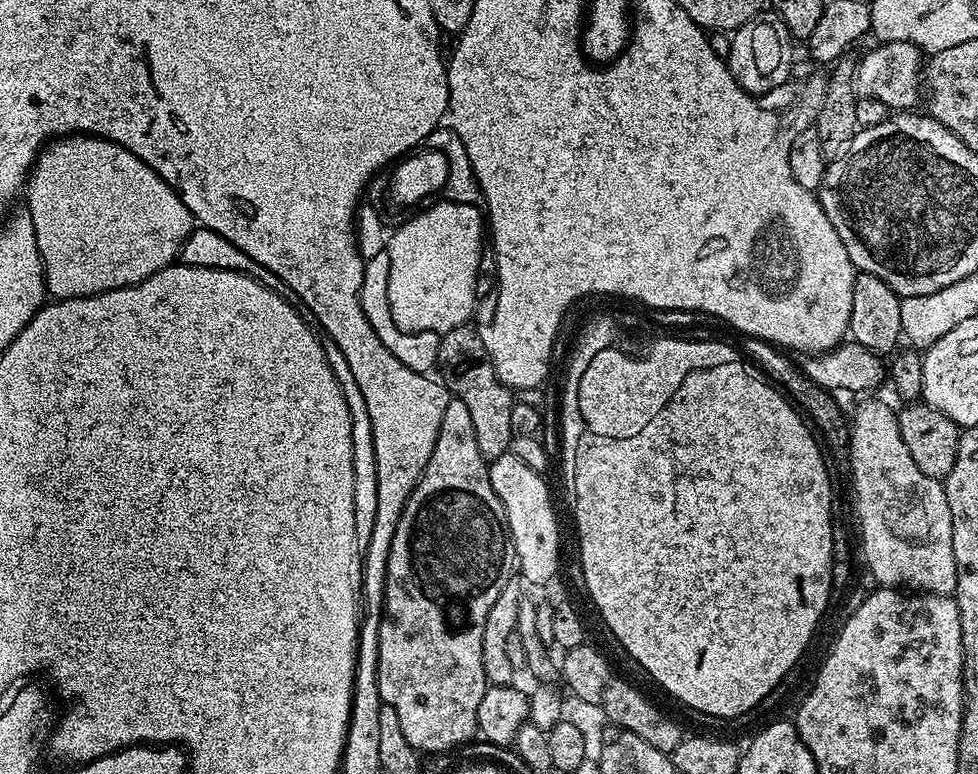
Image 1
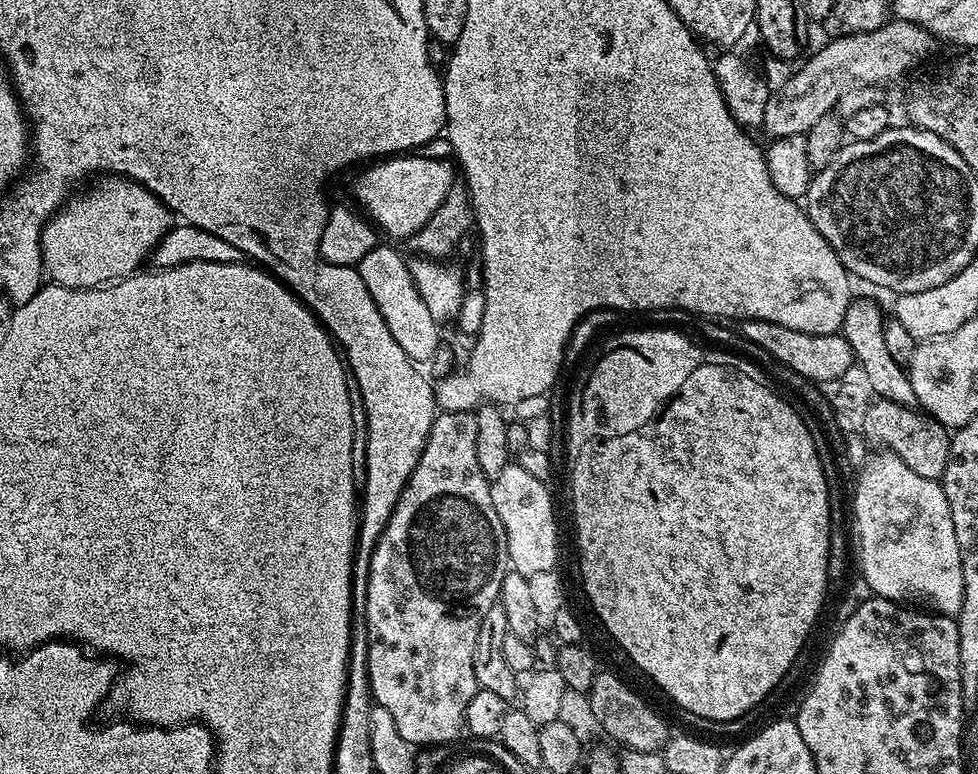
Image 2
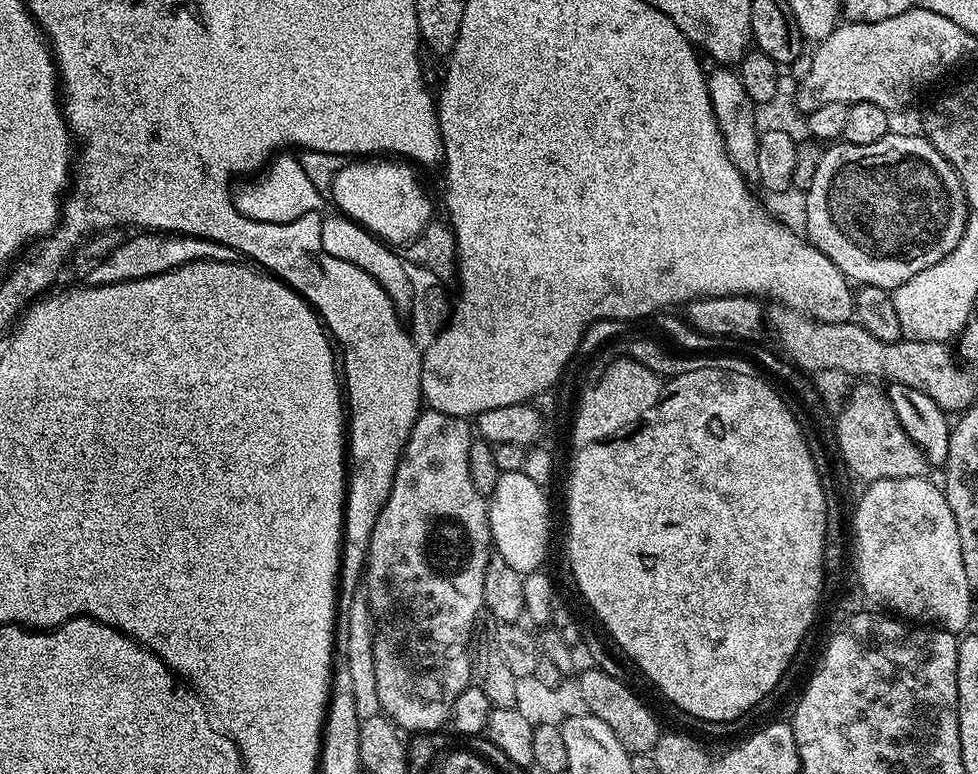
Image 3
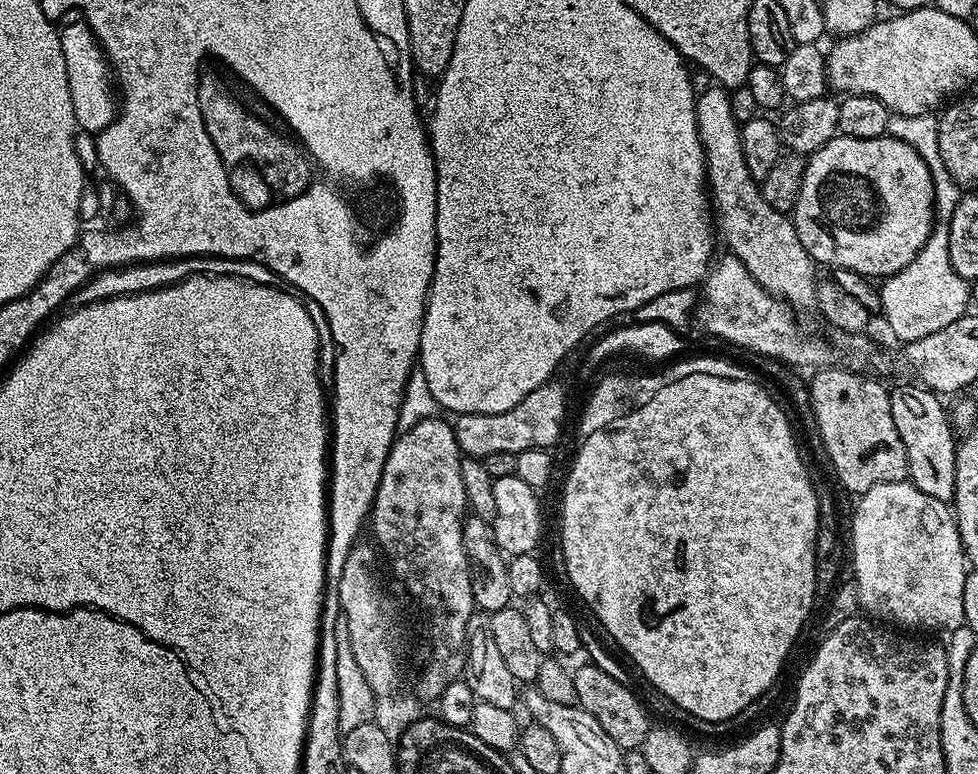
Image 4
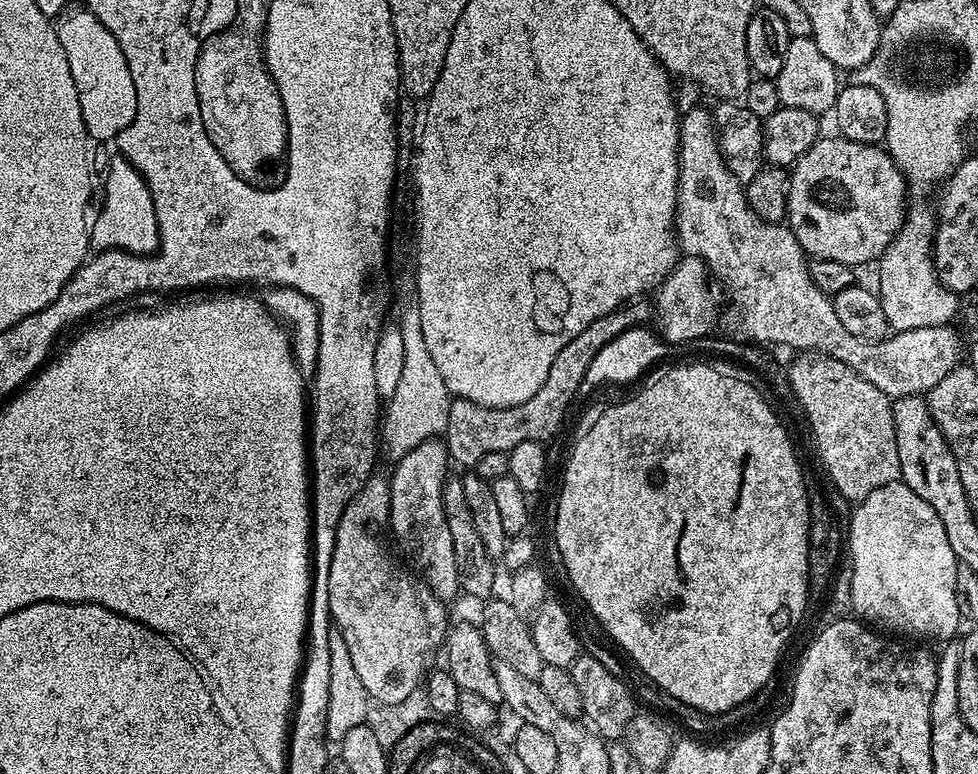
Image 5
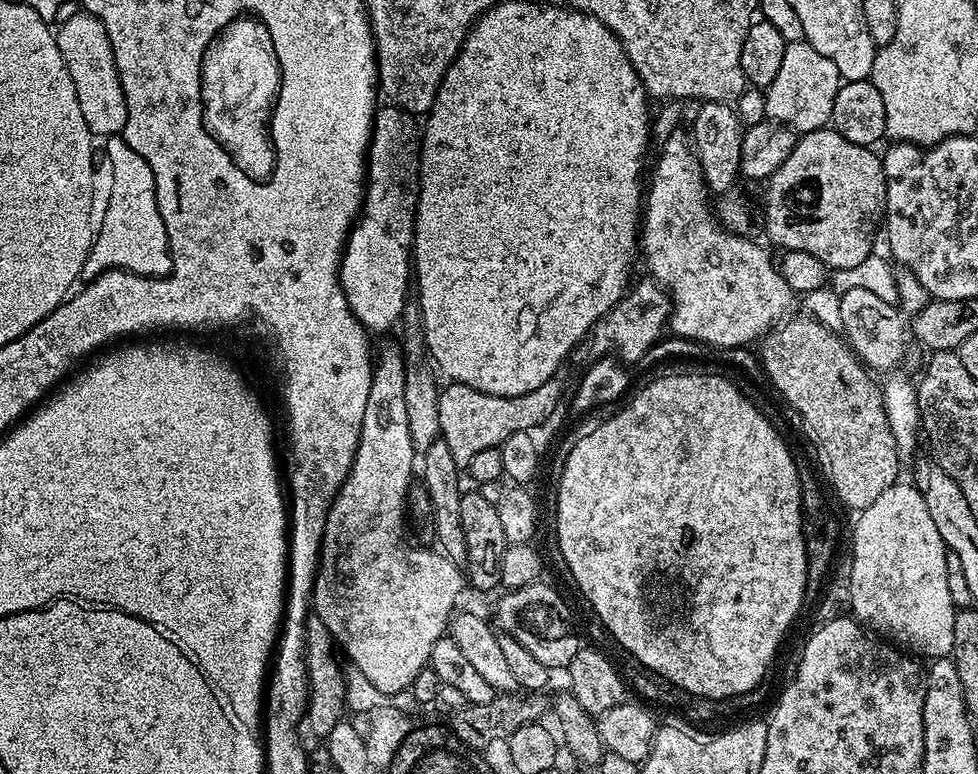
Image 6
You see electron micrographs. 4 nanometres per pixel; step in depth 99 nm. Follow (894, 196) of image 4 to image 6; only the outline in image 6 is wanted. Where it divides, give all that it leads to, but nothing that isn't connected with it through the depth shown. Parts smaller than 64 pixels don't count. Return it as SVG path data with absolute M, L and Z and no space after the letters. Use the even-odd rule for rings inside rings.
M825 126L813 132L803 133L797 139L794 150L790 150L790 158L786 158L786 162L782 162L782 166L778 166L778 170L774 175L769 176L766 181L766 187L768 189L764 192L764 204L762 200L762 215L764 217L764 232L766 236L769 236L780 247L780 250L802 250L806 254L814 254L814 258L818 258L829 270L854 267L867 256L873 255L872 235L878 232L884 219L886 178L884 177L883 159L877 153L875 156L872 152L875 151L871 147L855 144L846 138L842 138L842 134L838 134L836 129L831 126Z

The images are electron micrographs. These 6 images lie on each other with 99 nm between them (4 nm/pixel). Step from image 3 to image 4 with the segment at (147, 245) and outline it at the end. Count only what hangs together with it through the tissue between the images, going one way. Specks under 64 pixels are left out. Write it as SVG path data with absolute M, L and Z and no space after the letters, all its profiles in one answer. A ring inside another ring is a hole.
M189 256L180 260L161 260L146 264L130 264L127 268L105 270L92 277L70 298L72 308L81 308L87 304L97 304L100 300L109 300L119 296L133 296L139 292L149 292L163 288L165 284L177 284L191 276L217 276L218 278L238 278L242 282L254 282L258 286L277 287L278 277L265 264L258 260L226 260L222 256Z

